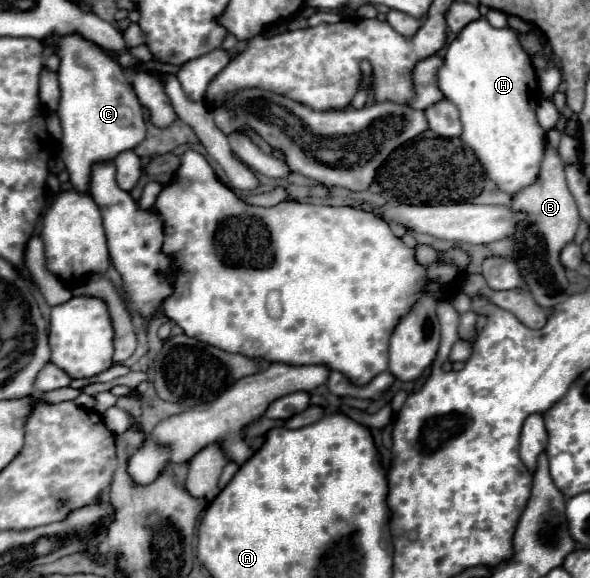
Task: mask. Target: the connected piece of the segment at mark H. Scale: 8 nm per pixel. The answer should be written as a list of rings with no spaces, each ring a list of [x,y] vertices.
[[[486,18],[468,22],[446,46],[446,56],[436,80],[444,98],[454,102],[460,110],[460,122],[464,126],[464,132],[460,136],[462,142],[474,150],[474,154],[484,164],[488,176],[498,184],[498,188],[514,196],[524,186],[530,186],[540,172],[546,132],[536,122],[536,108],[540,104],[536,72],[530,54],[524,52],[520,46],[516,30],[494,28],[486,22]]]

